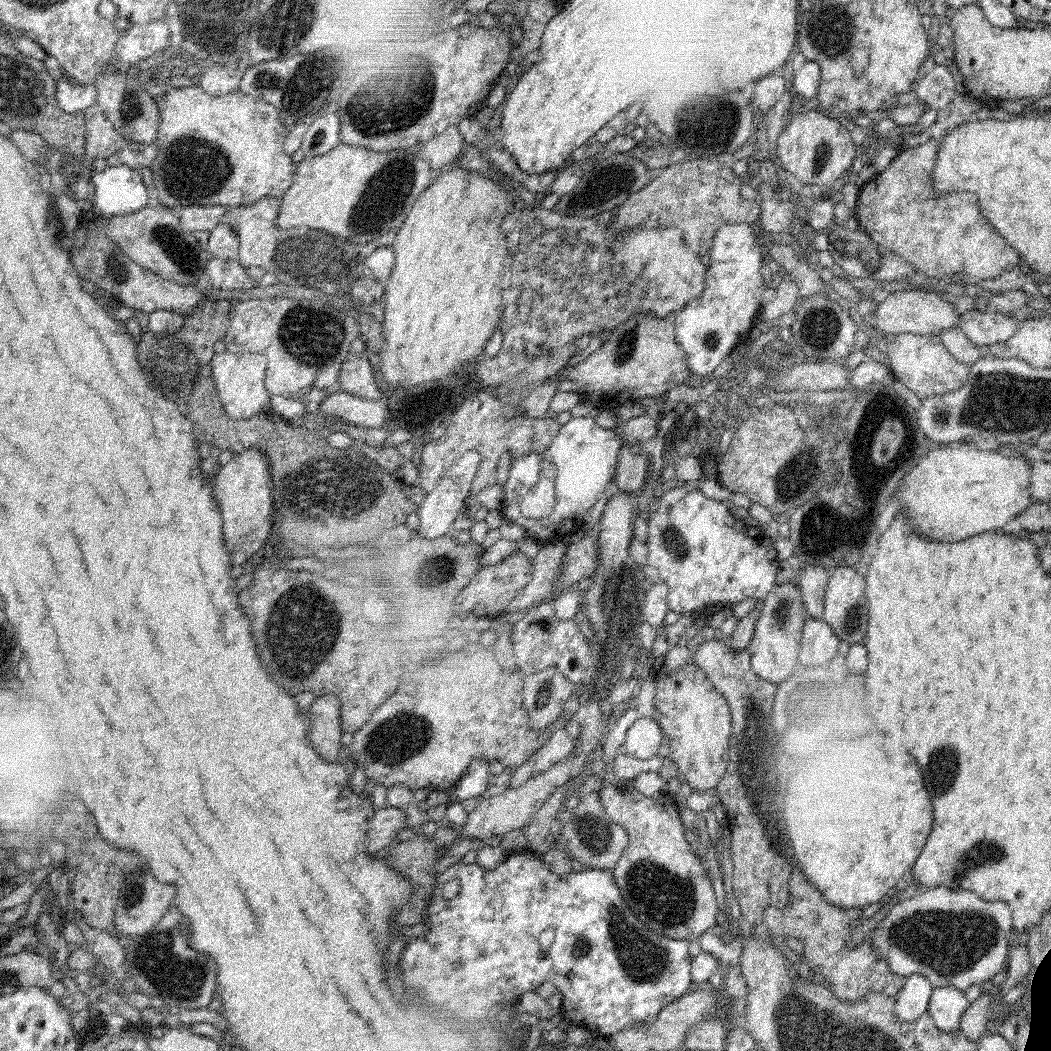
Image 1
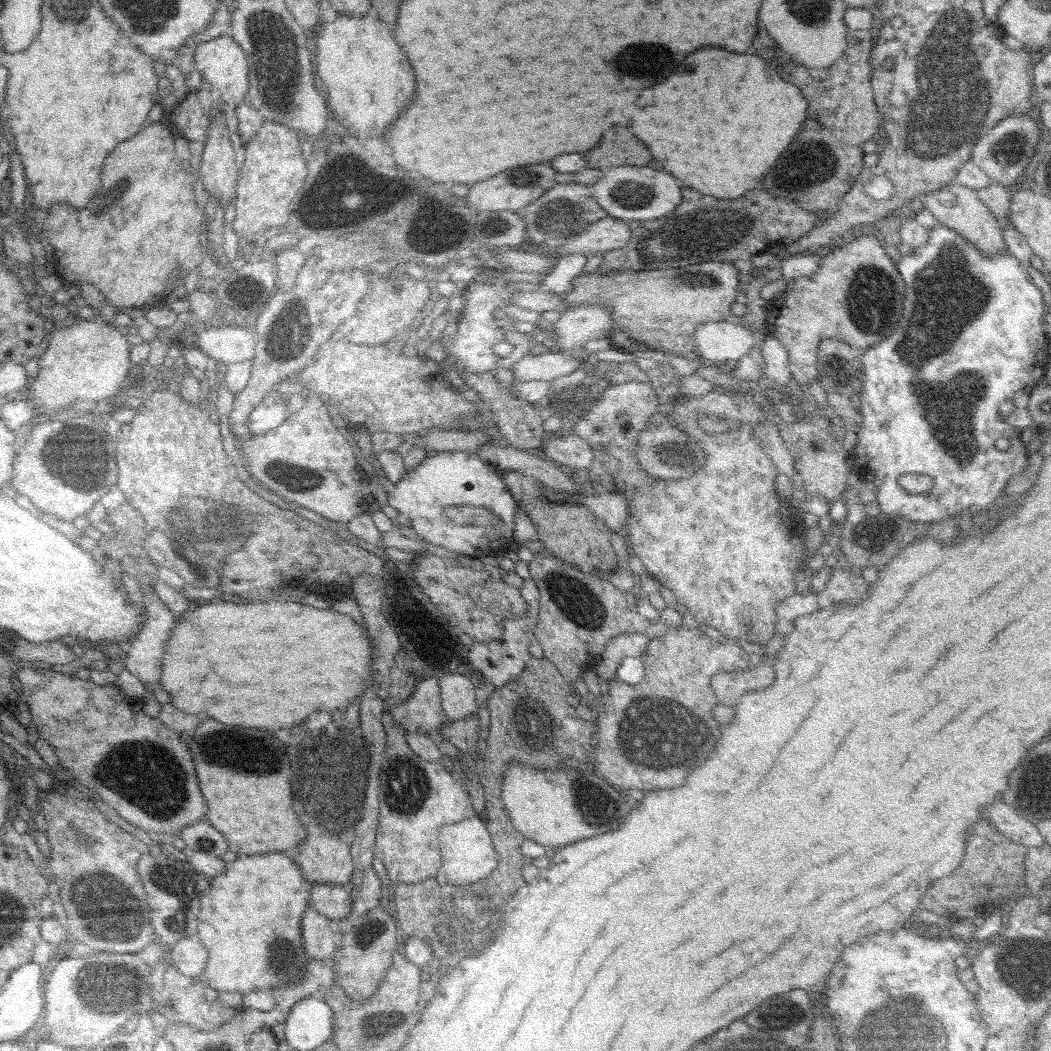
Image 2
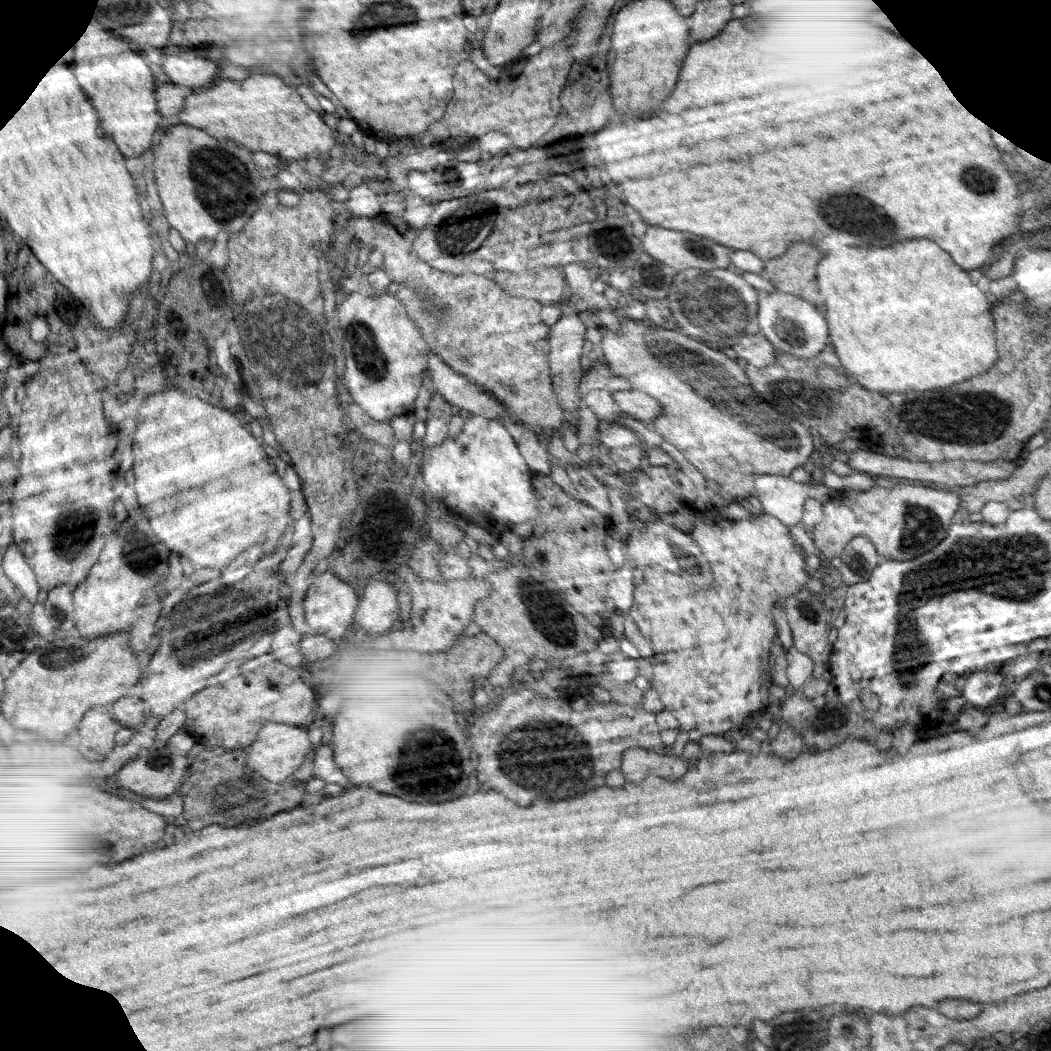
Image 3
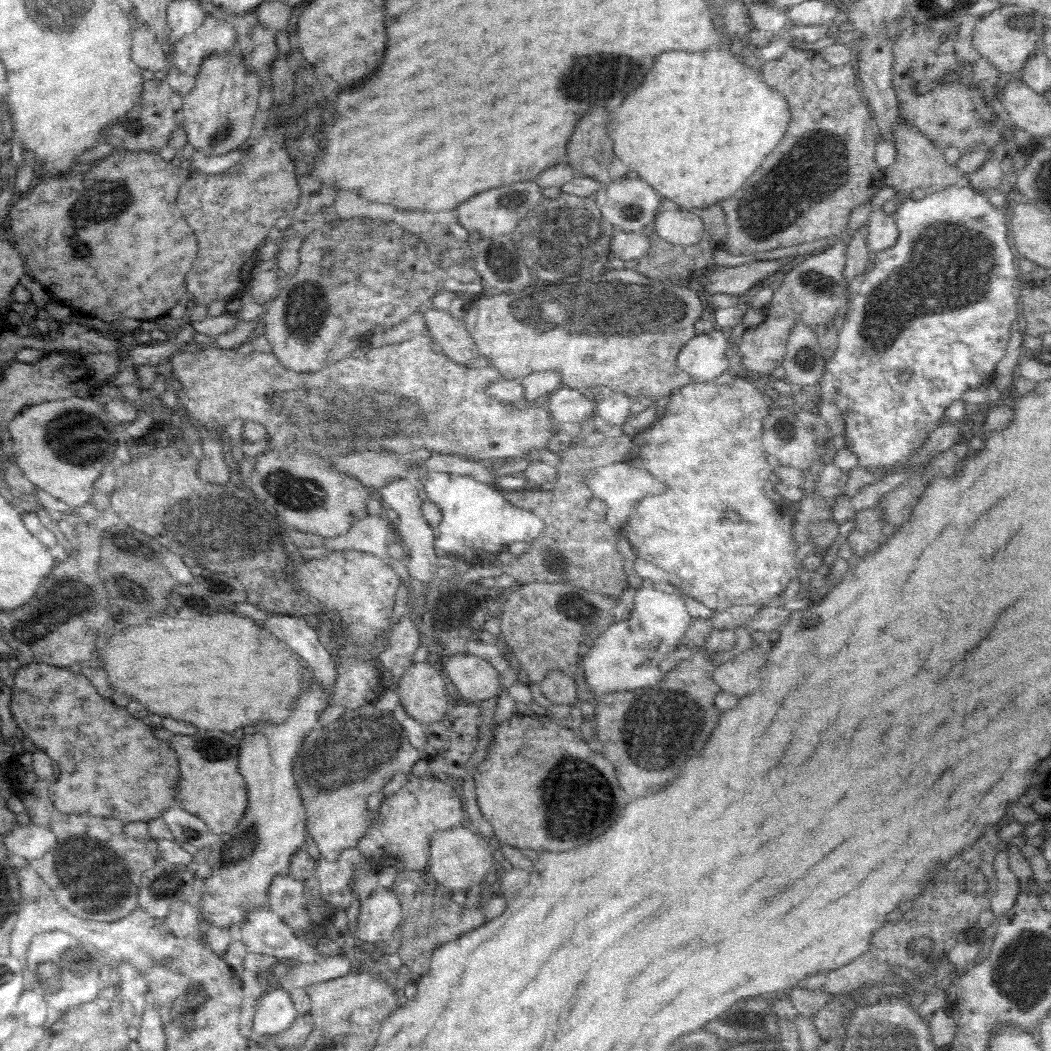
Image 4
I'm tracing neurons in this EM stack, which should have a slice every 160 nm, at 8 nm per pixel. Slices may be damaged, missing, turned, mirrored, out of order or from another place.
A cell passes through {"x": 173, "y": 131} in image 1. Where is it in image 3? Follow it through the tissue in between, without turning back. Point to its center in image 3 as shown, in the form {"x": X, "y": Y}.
{"x": 59, "y": 682}

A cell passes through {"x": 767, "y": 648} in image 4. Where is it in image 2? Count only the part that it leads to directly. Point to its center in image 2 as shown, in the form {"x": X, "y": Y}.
{"x": 728, "y": 688}

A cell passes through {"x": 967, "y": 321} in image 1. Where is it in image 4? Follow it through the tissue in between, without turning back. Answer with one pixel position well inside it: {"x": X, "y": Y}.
{"x": 147, "y": 128}

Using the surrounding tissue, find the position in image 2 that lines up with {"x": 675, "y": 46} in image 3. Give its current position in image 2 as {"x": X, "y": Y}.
{"x": 375, "y": 24}

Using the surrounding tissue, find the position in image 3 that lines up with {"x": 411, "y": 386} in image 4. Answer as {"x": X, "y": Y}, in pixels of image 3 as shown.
{"x": 504, "y": 334}

